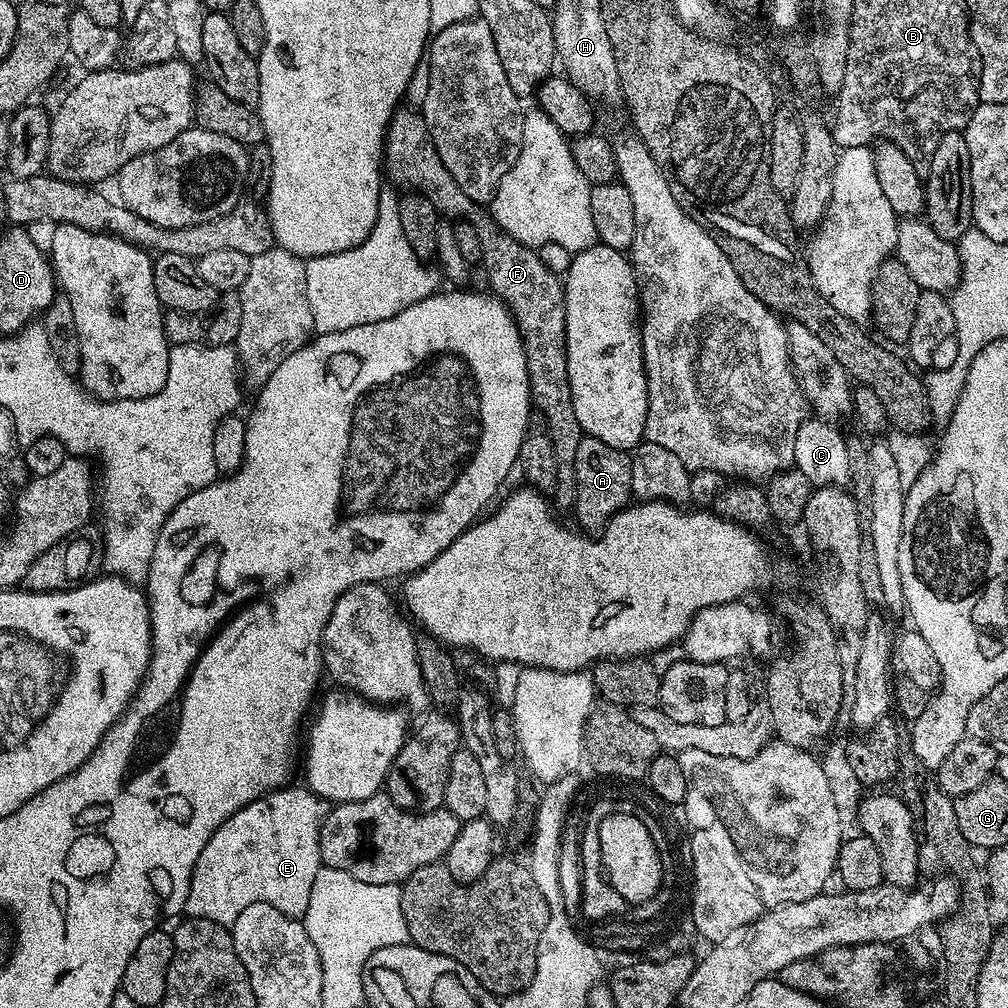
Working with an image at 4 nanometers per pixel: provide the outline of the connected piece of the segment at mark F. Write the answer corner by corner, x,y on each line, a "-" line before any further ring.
404,106
392,116
392,121
388,124
388,135
384,138
383,167
386,169
387,179
389,176
393,180
393,185
401,184
401,189
420,192
430,198
441,217
451,218
456,222
468,221
477,228
483,248
482,267
484,266
484,272
488,275
487,287
507,304
509,314
516,319
516,325
520,328
520,337
528,359
532,403
535,411
541,412
546,418
550,442
554,442
554,454
558,462
555,507
571,509
576,502
574,462
582,433
578,418
574,414
574,398
568,377
564,280
548,269
537,249
528,248
510,238
510,234
503,232
481,205
474,203
460,189
450,170
446,170
442,158
438,158
434,142
430,138
430,130
419,111

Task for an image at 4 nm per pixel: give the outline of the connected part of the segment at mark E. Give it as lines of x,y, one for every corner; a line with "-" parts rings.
285,786
275,792
265,792
254,802
239,808
233,816
226,818
218,830
206,842
202,854
192,871
192,881
184,912
189,917
207,918
219,924
230,926
254,902
266,902
287,916
303,918
306,906
310,906
310,886
320,873
320,831
330,811
329,801
314,794
306,786
292,788

